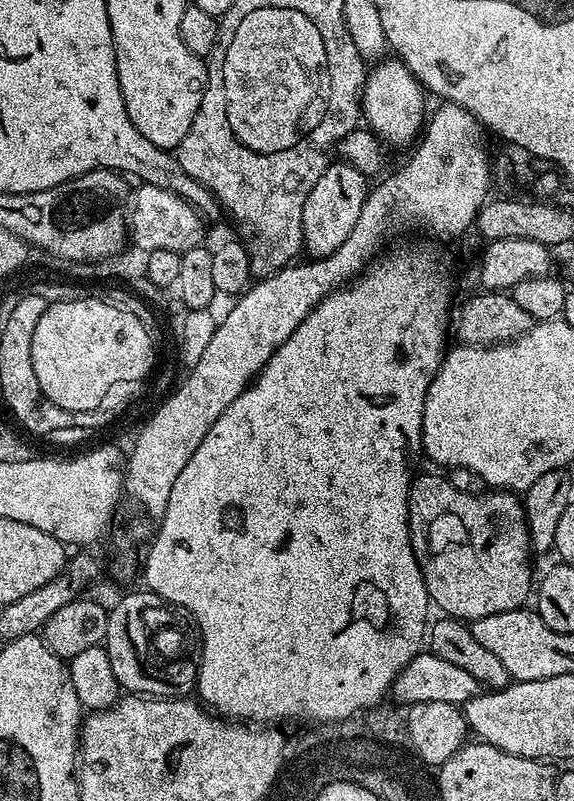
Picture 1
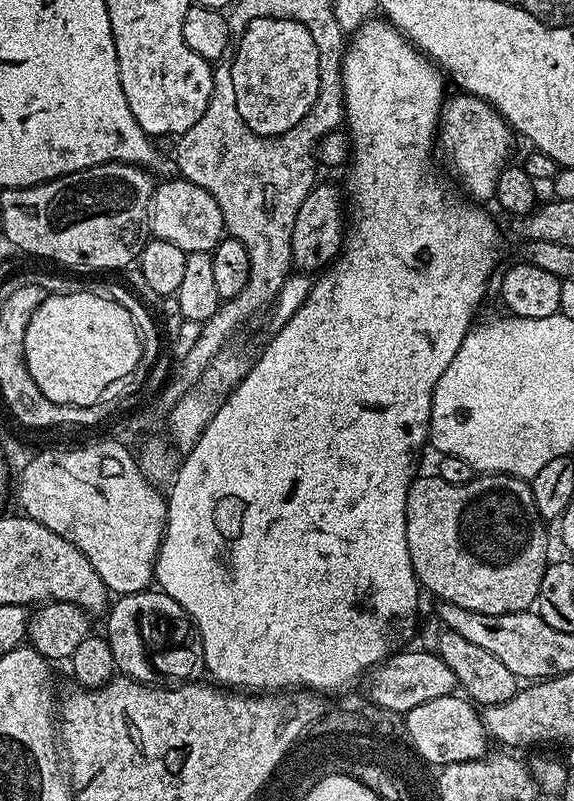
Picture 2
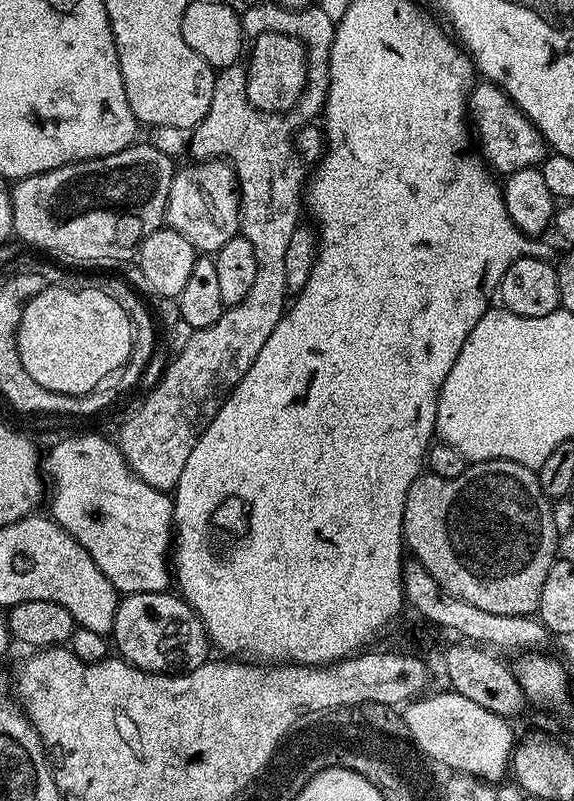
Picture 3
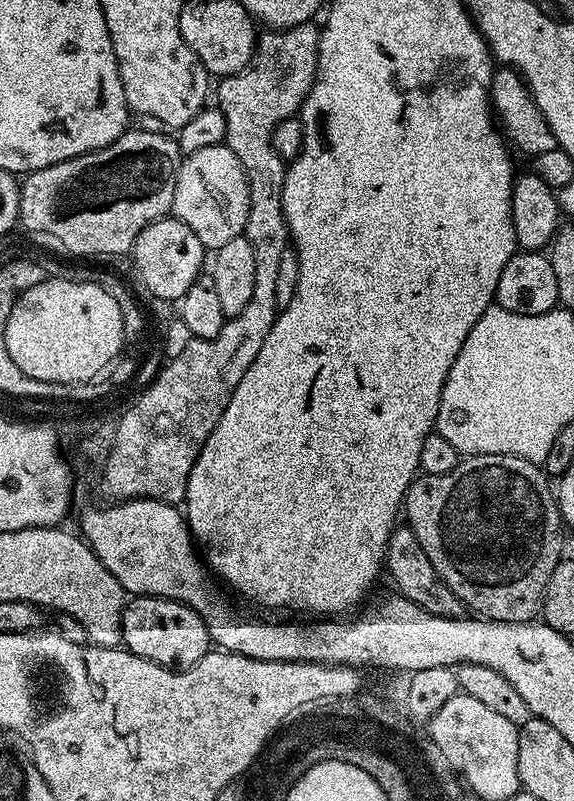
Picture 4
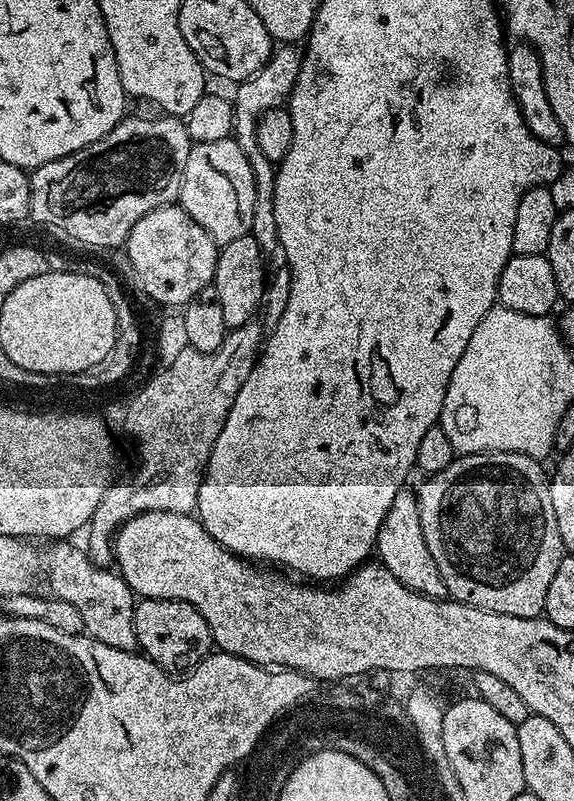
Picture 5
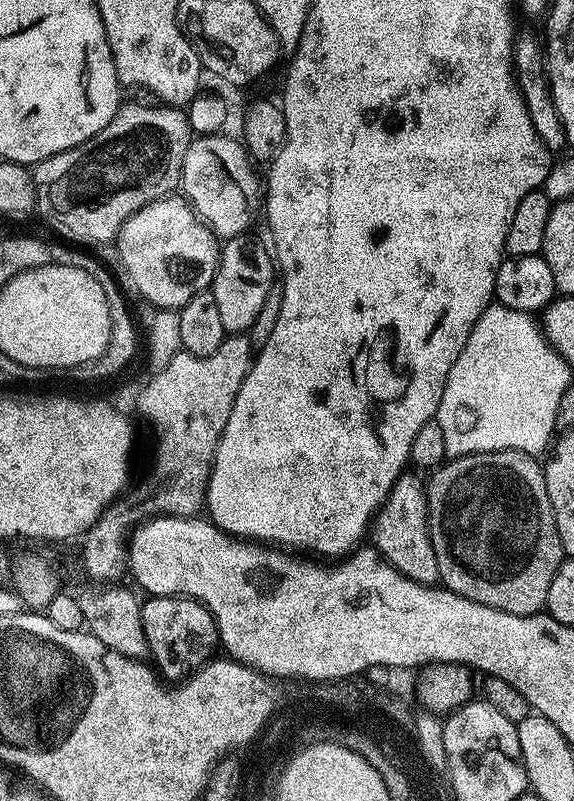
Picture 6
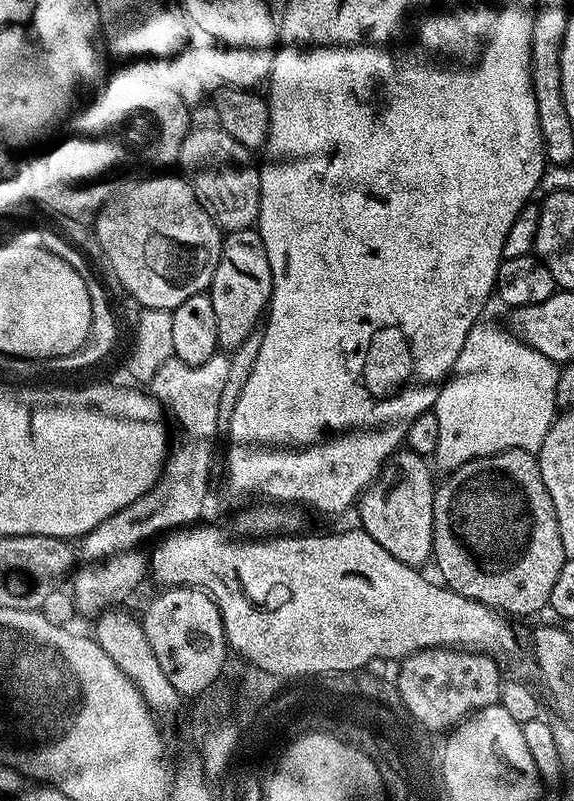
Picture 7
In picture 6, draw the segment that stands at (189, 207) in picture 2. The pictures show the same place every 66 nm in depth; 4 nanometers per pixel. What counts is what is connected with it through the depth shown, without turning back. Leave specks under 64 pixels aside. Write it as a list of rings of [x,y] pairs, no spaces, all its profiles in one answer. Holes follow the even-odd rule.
[[[213,134],[213,135],[197,135],[195,139],[192,141],[192,145],[188,147],[186,150],[186,158],[184,159],[184,165],[182,166],[182,170],[180,171],[182,177],[182,192],[186,197],[189,204],[192,205],[196,210],[196,215],[200,217],[201,220],[204,221],[205,224],[208,225],[209,228],[212,229],[213,232],[216,233],[217,237],[227,238],[230,236],[242,236],[245,235],[249,231],[248,228],[252,224],[252,219],[256,216],[256,207],[261,207],[262,204],[262,184],[256,181],[256,172],[252,169],[254,166],[254,160],[250,157],[248,149],[245,148],[245,145],[241,143],[239,139],[231,140],[230,137],[224,136],[225,134]]]

